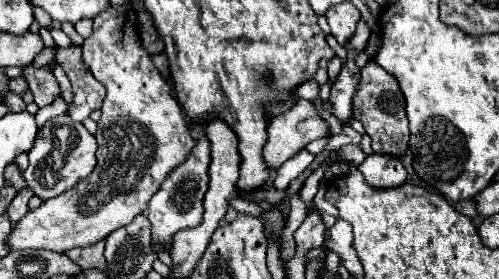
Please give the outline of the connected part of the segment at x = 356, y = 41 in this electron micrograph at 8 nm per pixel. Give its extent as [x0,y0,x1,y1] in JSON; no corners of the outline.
[345,19,371,51]

